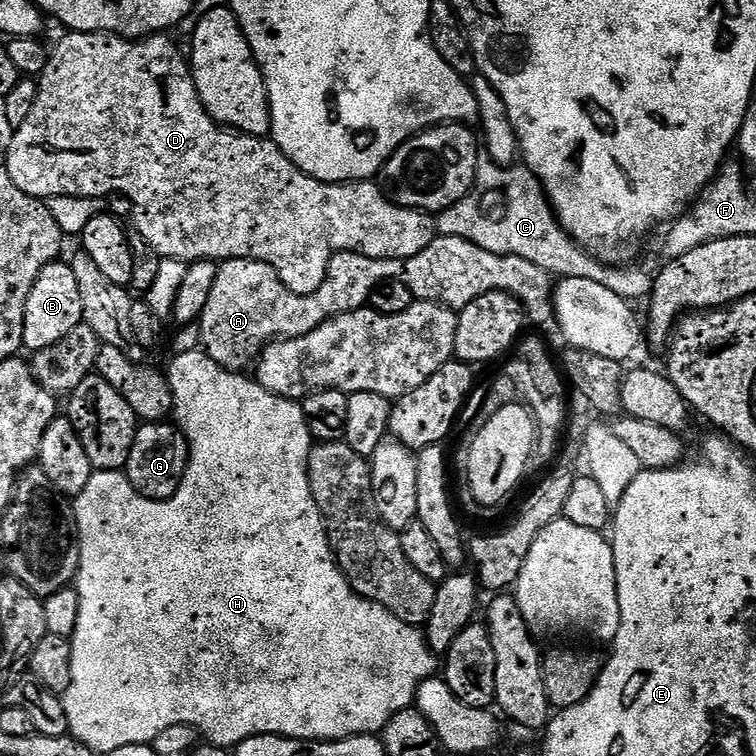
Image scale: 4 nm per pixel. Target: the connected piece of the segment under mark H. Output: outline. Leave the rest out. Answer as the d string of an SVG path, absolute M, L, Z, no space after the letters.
M207 351L176 352L166 375L172 387L174 420L188 437L188 469L180 488L166 500L143 496L120 470L93 471L86 490L75 497L76 529L80 532L80 569L74 587L80 595L78 622L71 634L70 686L62 699L68 732L93 753L109 754L130 744L150 744L166 726L189 724L207 743L235 749L252 736L288 736L292 740L345 740L348 736L383 733L386 722L403 708L413 707L418 686L437 671L438 656L428 647L419 627L402 622L390 610L359 596L336 563L336 553L324 529L324 515L316 505L308 481L308 455L314 443L303 403L263 388L259 380L224 368Z

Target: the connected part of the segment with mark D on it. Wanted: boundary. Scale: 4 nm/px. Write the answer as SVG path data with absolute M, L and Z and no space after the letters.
M69 31L68 36L64 36L60 40L60 45L55 49L51 49L48 57L48 64L44 67L43 72L38 76L38 87L36 89L36 101L34 106L30 110L30 114L26 118L26 122L22 122L15 129L15 132L7 141L8 149L6 149L6 155L8 158L8 173L10 174L14 183L20 187L26 194L35 196L37 198L51 198L55 196L90 196L90 197L103 197L104 192L125 192L126 195L132 199L132 204L136 207L136 220L140 223L140 228L144 231L144 236L153 244L155 251L159 253L161 257L174 257L178 260L185 262L191 262L202 259L212 259L217 262L223 262L225 260L267 260L276 267L280 277L284 279L284 284L291 292L298 294L299 296L309 296L318 290L322 286L322 282L326 278L328 273L328 267L332 261L332 255L335 252L361 252L363 256L375 256L377 258L393 258L392 256L405 257L405 256L417 256L422 250L430 244L432 240L435 240L438 233L433 220L433 217L429 213L418 208L404 208L401 204L397 204L391 196L387 195L385 189L381 187L379 183L372 180L358 180L355 182L349 182L347 184L327 184L321 180L315 180L312 176L305 174L295 162L290 159L283 150L276 145L275 140L271 138L265 138L263 136L252 136L248 132L242 132L239 130L229 130L227 127L221 126L213 120L211 114L204 109L203 102L200 101L200 95L196 89L196 80L192 76L192 66L187 55L184 56L180 53L180 48L171 40L171 35L168 34L149 34L143 38L129 38L124 34L117 34L115 32L74 32Z

